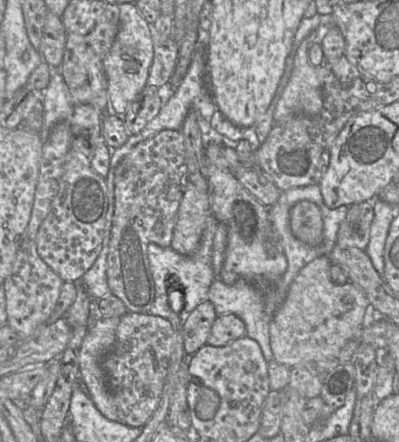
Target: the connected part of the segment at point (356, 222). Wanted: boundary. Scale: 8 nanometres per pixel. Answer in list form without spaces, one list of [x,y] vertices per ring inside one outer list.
[[[361,202],[349,207],[340,224],[336,245],[342,248],[365,250],[370,239],[370,229],[374,218],[372,202]]]

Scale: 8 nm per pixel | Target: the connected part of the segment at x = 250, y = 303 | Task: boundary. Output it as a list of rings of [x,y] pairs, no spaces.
[[[216,278],[208,291],[208,298],[215,308],[217,316],[224,314],[234,314],[245,323],[246,336],[254,339],[259,344],[263,356],[267,362],[274,360],[274,355],[270,346],[270,323],[273,316],[266,310],[266,294],[256,284],[244,279],[239,279],[234,284],[225,284]]]

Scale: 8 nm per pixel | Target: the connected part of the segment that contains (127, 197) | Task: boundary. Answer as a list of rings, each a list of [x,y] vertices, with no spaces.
[[[162,130],[136,144],[116,167],[114,176],[115,209],[106,275],[112,295],[122,300],[128,312],[146,313],[154,303],[155,285],[147,248],[150,243],[164,248],[171,246],[179,205],[186,187],[186,174],[184,136],[179,130]]]

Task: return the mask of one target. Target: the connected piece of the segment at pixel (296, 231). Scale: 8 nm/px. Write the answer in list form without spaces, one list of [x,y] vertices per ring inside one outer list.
[[[300,201],[290,210],[292,234],[309,246],[323,242],[323,218],[320,208],[310,201]]]

